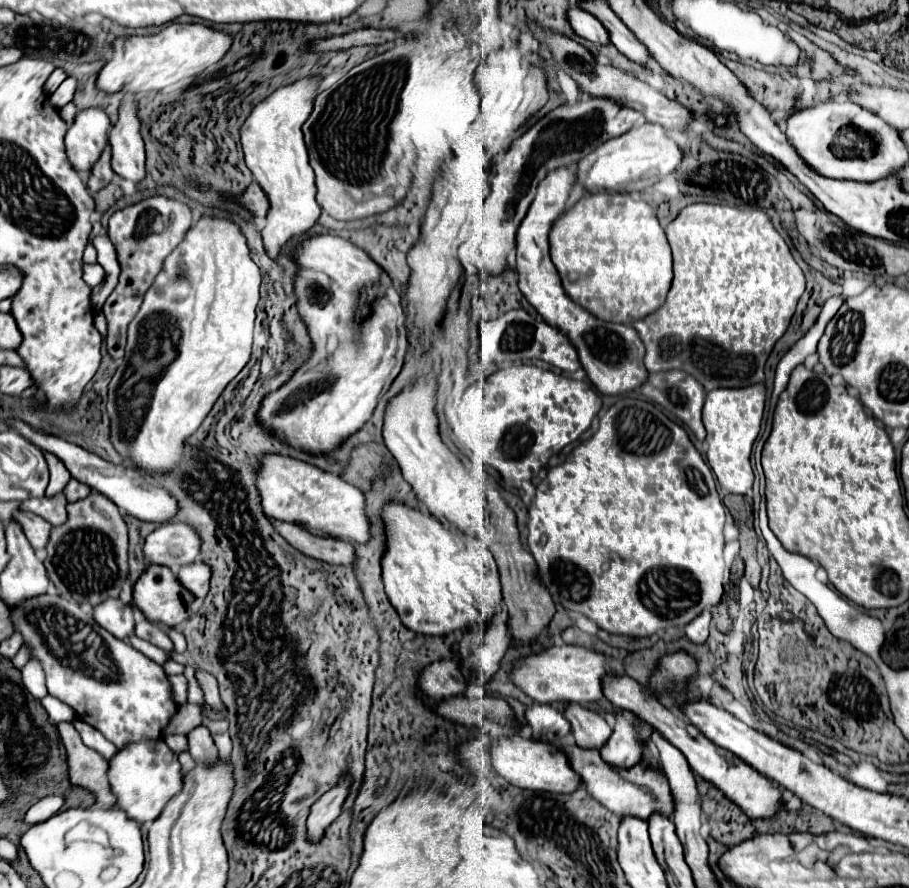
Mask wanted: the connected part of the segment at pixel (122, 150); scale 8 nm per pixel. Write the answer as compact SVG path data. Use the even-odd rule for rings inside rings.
M122 101L118 107L118 121L112 125L108 135L112 147L112 169L124 179L134 183L142 181L144 171L144 141L140 135L138 103Z

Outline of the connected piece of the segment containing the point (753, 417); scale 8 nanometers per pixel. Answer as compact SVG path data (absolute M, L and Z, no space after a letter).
M756 383L750 387L740 389L714 389L706 395L702 421L706 427L706 443L708 443L708 463L718 479L718 483L728 493L746 495L752 489L754 473L750 465L752 443L760 433L760 421L764 415L764 401L766 401L766 385Z

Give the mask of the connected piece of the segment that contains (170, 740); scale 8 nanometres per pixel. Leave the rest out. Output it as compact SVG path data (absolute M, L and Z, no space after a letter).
M168 735L165 738L165 742L167 745L170 745L170 749L176 755L180 755L182 751L188 751L188 739L186 739L186 735Z

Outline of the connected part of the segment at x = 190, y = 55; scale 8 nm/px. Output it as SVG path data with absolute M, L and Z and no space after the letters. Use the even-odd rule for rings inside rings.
M170 23L156 35L120 37L114 41L114 51L98 75L98 89L116 93L160 91L164 87L190 81L204 71L210 71L230 49L230 35L206 27L202 23Z

